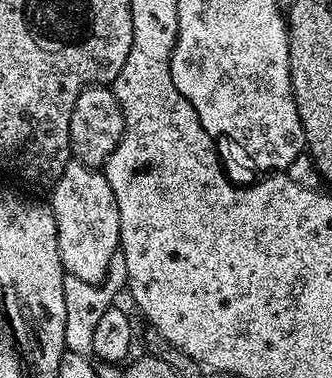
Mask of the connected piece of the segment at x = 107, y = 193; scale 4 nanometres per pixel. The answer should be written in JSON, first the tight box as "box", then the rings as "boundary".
{"box":[51,161,121,284],"boundary":[[[71,161],[63,169],[63,177],[59,177],[59,181],[51,188],[51,195],[59,241],[59,257],[65,267],[65,274],[79,277],[79,281],[100,284],[104,280],[101,278],[108,273],[109,266],[113,263],[113,255],[115,259],[121,246],[119,205],[115,205],[115,193],[111,193],[111,185],[100,170],[88,167],[86,163]]]}

